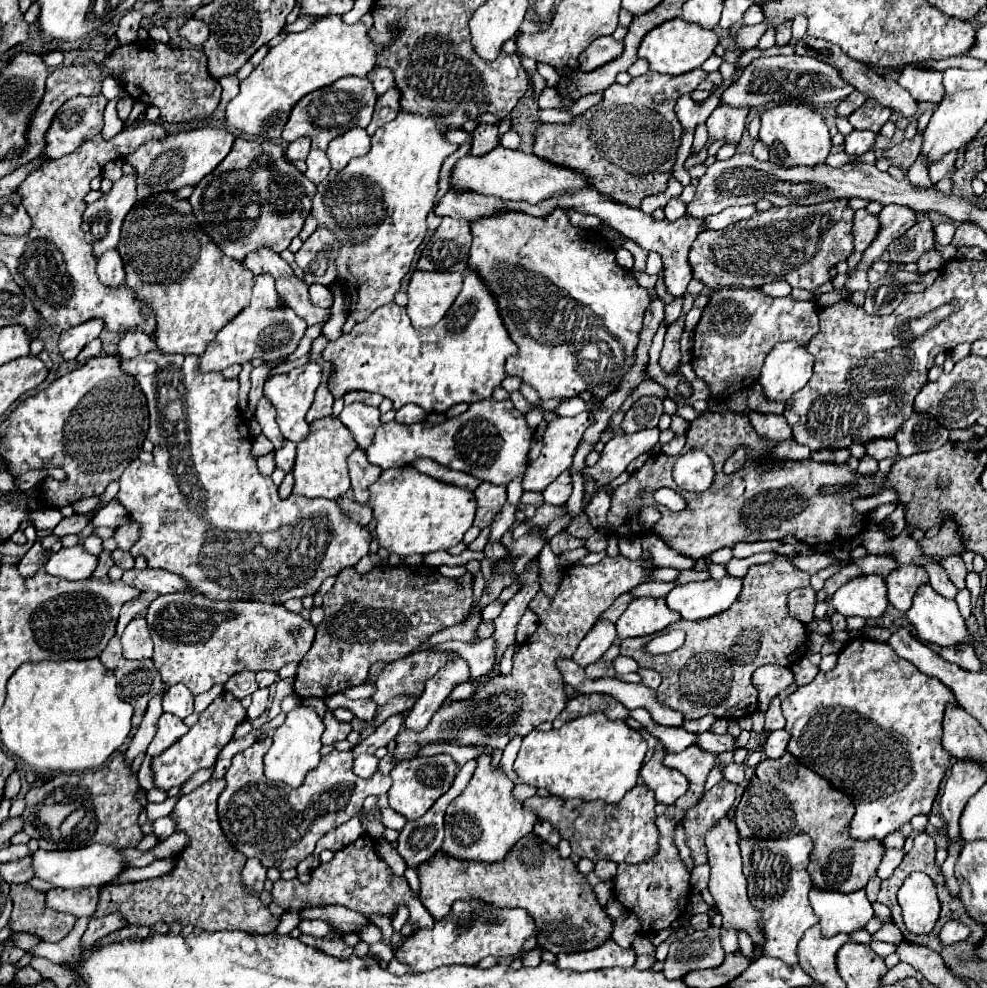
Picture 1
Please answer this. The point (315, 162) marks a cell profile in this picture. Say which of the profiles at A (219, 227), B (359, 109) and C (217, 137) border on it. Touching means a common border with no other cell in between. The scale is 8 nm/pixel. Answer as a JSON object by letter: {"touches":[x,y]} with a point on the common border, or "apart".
{"A":{"touches":[309,179]},"B":{"touches":[319,149]},"C":"apart"}

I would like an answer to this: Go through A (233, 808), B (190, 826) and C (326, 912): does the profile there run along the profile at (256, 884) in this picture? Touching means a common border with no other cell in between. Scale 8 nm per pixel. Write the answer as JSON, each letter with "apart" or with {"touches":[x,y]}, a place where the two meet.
{"A":{"touches":[259,860]},"B":{"touches":[243,882]},"C":"apart"}

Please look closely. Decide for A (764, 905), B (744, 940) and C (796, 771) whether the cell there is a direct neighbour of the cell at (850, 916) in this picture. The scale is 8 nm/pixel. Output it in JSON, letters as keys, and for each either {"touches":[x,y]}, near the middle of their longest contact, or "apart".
{"A":{"touches":[811,906]},"B":"apart","C":{"touches":[836,890]}}

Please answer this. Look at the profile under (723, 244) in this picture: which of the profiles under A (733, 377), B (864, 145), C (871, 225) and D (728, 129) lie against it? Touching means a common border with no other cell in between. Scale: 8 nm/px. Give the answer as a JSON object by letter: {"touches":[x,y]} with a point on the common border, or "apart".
{"A":{"touches":[736,286]},"B":"apart","C":{"touches":[852,230]},"D":"apart"}

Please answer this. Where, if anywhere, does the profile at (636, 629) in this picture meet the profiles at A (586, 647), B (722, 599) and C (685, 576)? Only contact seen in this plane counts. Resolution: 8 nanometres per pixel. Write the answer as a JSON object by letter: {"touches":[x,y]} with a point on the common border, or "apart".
{"A":{"touches":[615,629]},"B":{"touches":[671,608]},"C":"apart"}

